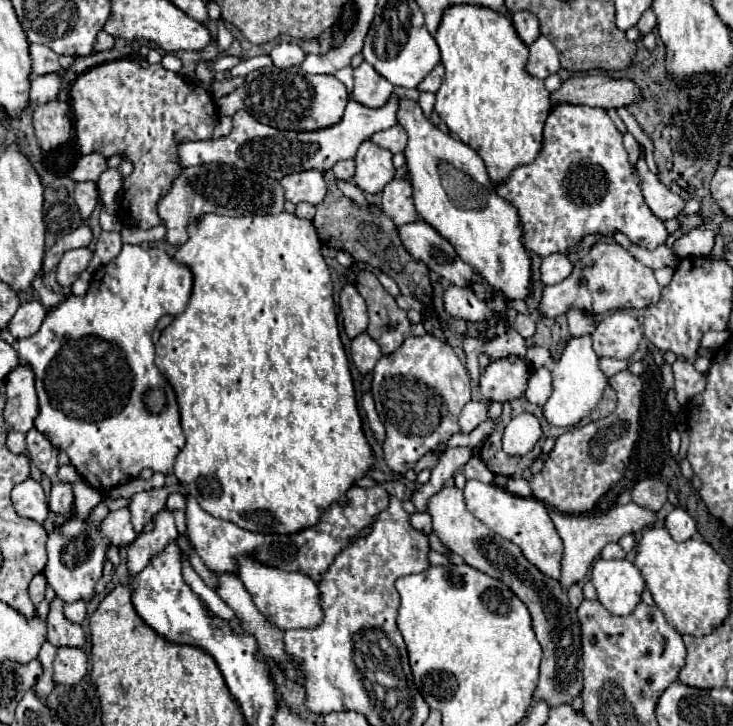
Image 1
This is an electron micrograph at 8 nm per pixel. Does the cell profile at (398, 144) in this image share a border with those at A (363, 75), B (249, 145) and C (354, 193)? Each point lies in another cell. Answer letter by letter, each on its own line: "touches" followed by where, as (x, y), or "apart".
A: apart
B: touches (381, 130)
C: apart

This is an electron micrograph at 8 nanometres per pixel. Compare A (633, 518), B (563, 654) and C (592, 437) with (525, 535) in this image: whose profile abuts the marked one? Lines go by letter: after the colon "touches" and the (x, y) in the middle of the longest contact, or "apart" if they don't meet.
A: touches (561, 540)
B: touches (506, 539)
C: touches (542, 501)

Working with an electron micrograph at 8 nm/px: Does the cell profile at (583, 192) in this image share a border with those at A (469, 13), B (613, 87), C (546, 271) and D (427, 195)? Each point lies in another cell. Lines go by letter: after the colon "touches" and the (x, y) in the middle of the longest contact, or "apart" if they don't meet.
A: touches (537, 155)
B: touches (581, 104)
C: touches (555, 252)
D: touches (517, 217)

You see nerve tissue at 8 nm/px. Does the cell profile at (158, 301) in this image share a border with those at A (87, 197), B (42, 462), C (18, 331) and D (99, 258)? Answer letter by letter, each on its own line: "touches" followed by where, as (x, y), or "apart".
A: apart
B: touches (46, 438)
C: touches (35, 331)
D: touches (109, 261)

